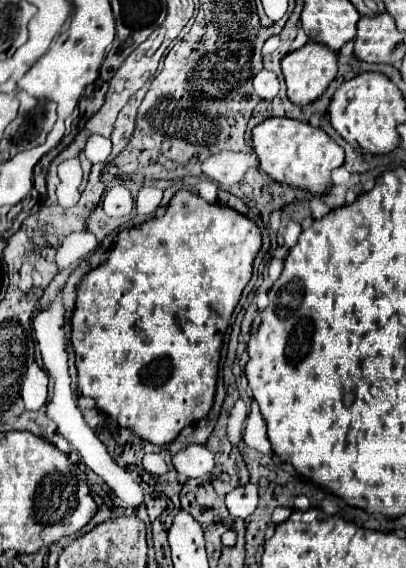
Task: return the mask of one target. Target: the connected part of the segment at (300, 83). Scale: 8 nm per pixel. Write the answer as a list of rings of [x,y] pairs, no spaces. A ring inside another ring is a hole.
[[[306,42],[302,48],[286,54],[282,60],[288,98],[298,106],[306,106],[320,98],[328,84],[336,78],[336,72],[336,52],[318,42]]]

